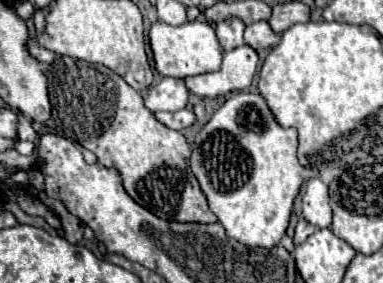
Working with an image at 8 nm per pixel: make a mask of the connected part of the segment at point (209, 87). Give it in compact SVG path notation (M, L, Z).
M240 46L230 52L224 52L222 68L218 72L208 72L200 76L190 76L184 82L188 90L198 96L216 98L232 90L244 90L252 84L252 78L258 68L258 54L250 46Z

